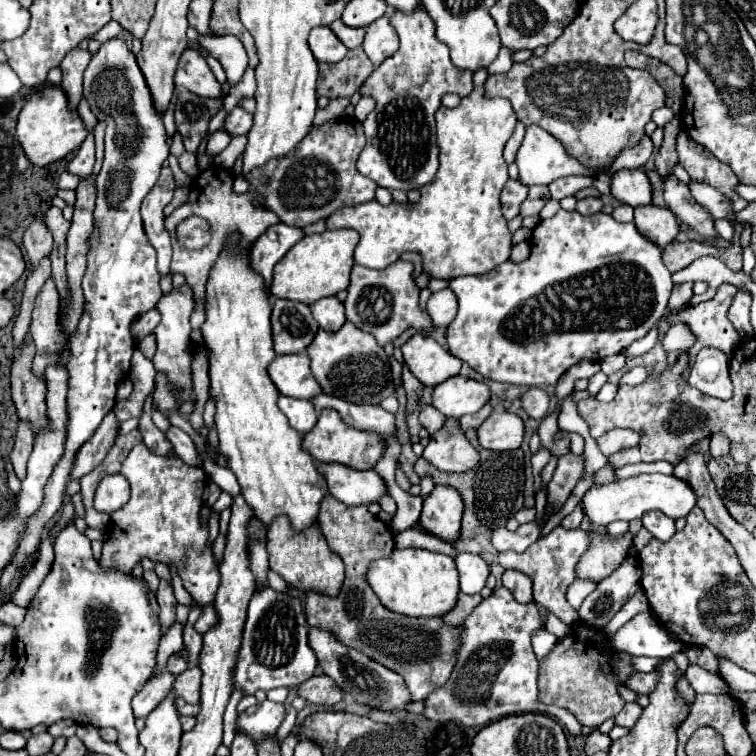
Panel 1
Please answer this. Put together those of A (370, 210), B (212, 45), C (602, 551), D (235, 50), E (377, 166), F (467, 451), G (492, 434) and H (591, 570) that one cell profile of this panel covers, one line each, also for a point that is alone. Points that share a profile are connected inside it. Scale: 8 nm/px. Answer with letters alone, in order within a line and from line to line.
A
B D
C H
E
F
G

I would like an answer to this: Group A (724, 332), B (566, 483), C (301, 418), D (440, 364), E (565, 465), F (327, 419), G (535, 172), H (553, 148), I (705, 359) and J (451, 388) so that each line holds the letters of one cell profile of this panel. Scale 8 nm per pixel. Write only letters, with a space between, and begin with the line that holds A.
A
B E
C
D
F
G H
I
J

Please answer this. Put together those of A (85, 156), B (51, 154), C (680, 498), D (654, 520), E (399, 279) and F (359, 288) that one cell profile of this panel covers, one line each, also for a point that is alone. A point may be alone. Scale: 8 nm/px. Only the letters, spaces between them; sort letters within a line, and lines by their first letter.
A
B
C
D
E F

